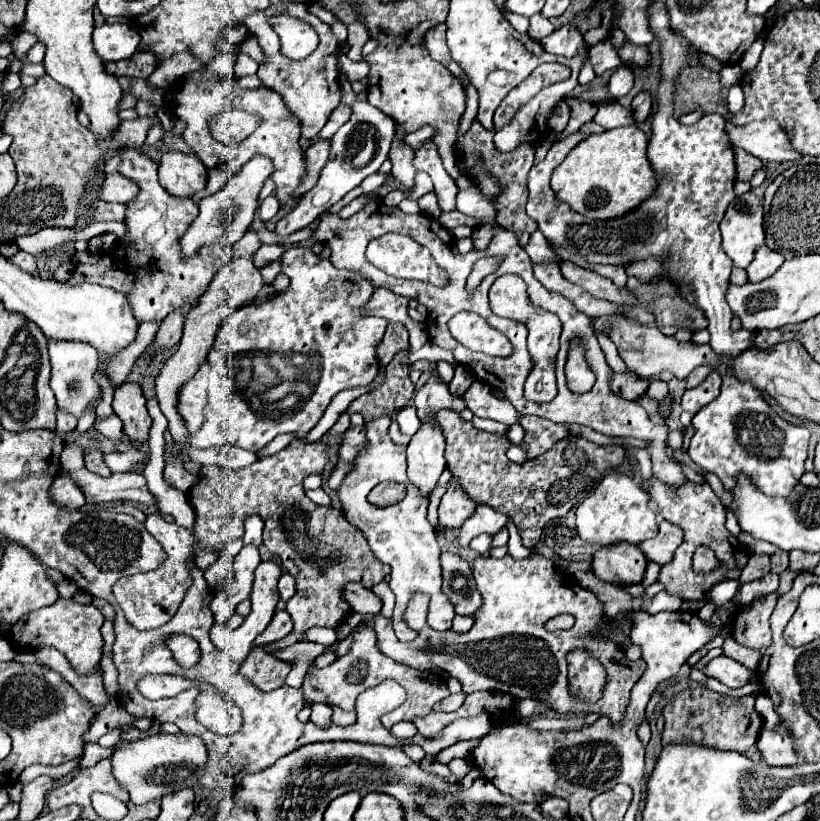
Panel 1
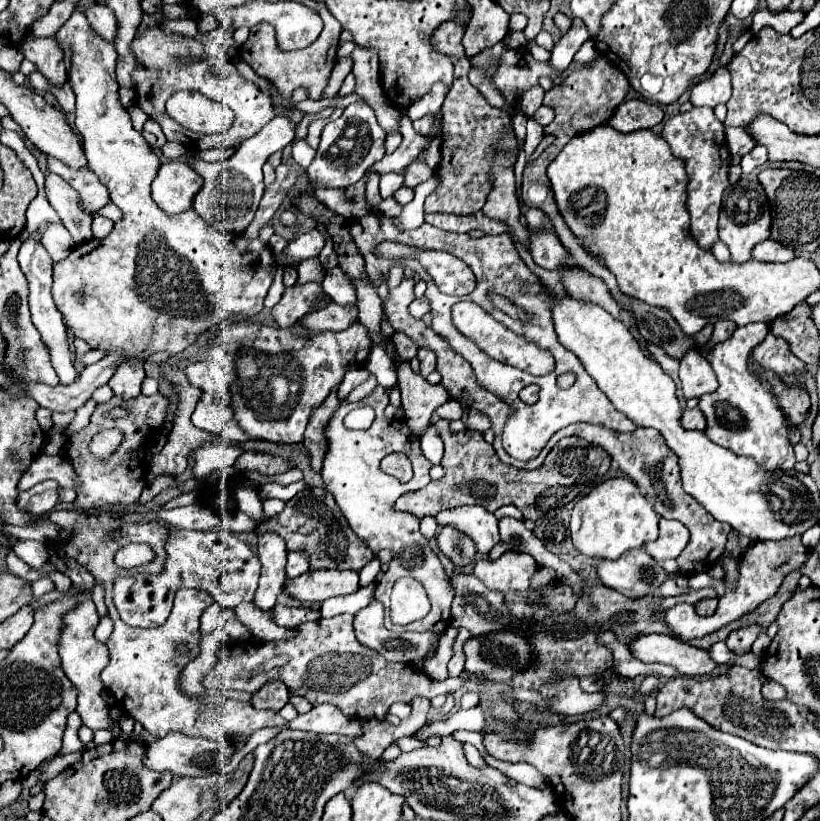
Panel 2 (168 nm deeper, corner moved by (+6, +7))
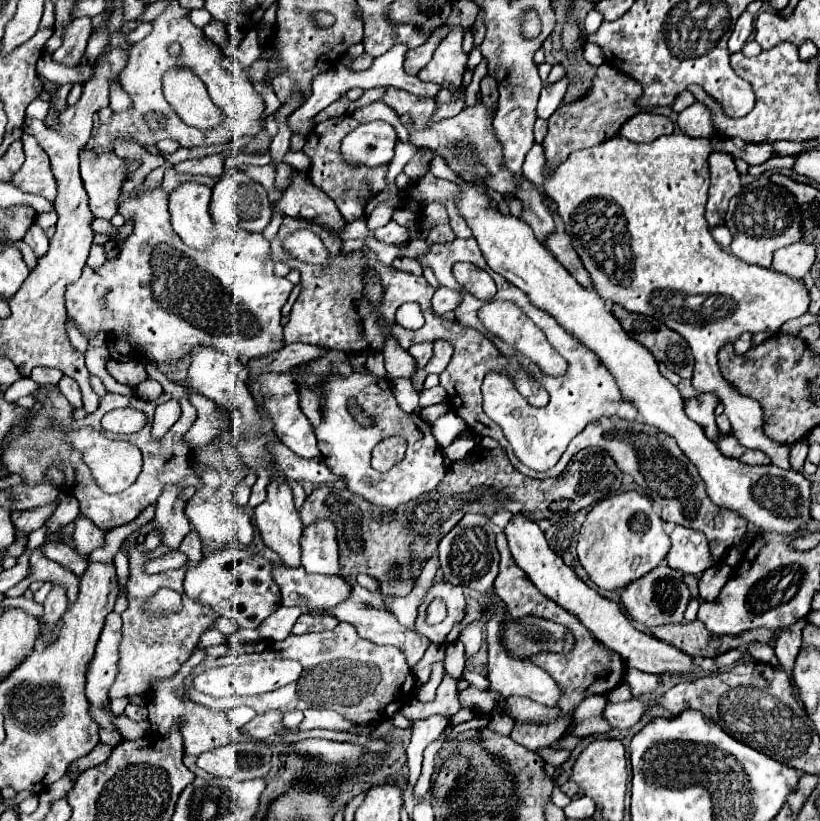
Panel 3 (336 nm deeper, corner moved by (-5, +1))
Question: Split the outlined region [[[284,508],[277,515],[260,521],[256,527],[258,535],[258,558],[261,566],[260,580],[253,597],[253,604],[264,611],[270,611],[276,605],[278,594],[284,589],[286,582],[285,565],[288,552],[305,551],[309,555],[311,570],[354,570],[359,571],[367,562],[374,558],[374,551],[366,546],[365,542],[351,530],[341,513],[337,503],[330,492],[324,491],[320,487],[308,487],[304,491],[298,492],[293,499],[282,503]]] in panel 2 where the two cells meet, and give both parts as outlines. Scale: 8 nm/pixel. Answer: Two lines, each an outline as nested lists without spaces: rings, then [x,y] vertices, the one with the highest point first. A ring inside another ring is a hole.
[[[308,487],[282,504],[281,512],[260,521],[256,534],[277,534],[285,541],[288,552],[305,551],[309,555],[311,570],[359,571],[374,558],[374,551],[351,530],[330,492],[320,487]]]
[[[277,534],[258,535],[258,558],[261,573],[252,600],[257,608],[271,612],[276,605],[277,596],[284,589],[286,582],[287,555],[285,541]]]

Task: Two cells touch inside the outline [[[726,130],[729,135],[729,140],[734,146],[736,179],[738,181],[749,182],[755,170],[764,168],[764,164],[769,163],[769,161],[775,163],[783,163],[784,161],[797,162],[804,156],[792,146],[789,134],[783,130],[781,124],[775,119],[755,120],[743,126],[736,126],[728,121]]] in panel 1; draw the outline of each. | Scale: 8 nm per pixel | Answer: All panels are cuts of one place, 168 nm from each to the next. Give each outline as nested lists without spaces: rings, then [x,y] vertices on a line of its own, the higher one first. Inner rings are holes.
[[[767,118],[751,121],[743,126],[727,122],[726,130],[734,148],[740,148],[761,159],[764,164],[784,161],[797,162],[802,155],[792,146],[787,131],[777,120]]]
[[[734,148],[734,156],[736,163],[736,179],[738,181],[750,181],[755,170],[764,168],[764,163],[761,159],[750,155],[747,151],[740,148]]]

